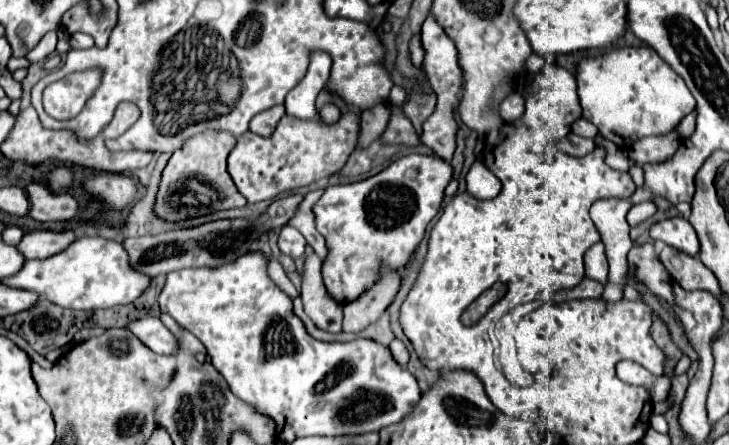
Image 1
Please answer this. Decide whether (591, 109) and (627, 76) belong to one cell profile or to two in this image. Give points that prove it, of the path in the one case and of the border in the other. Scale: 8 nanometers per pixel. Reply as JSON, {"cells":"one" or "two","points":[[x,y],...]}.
{"cells":"one","points":[[612,92]]}

